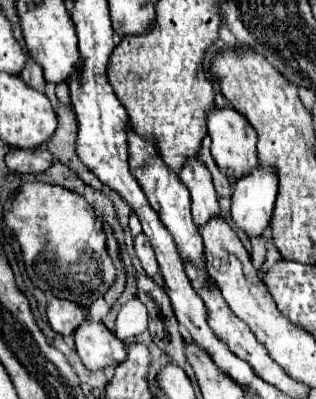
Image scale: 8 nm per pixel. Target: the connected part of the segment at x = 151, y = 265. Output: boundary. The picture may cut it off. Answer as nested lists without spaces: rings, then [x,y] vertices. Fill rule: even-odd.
[[[139,234],[139,236],[135,238],[135,252],[137,252],[137,258],[141,260],[143,270],[153,278],[153,276],[159,272],[159,268],[157,268],[155,252],[153,252],[153,248],[151,248],[151,244],[149,244],[149,238],[147,238],[145,234]]]

